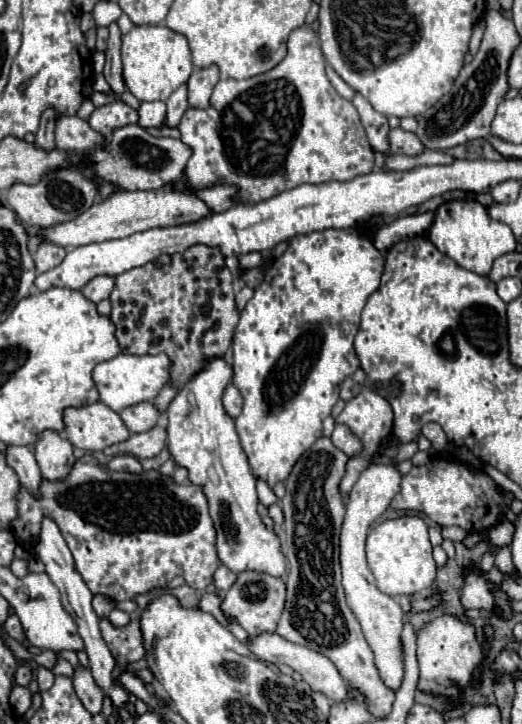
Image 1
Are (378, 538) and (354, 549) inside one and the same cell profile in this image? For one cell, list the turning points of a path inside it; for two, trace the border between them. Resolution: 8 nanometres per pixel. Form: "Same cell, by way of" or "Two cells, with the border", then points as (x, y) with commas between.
Two cells, with the border (378, 521), (371, 527), (367, 537), (365, 549), (367, 563), (374, 575), (377, 587), (384, 594), (395, 598)

